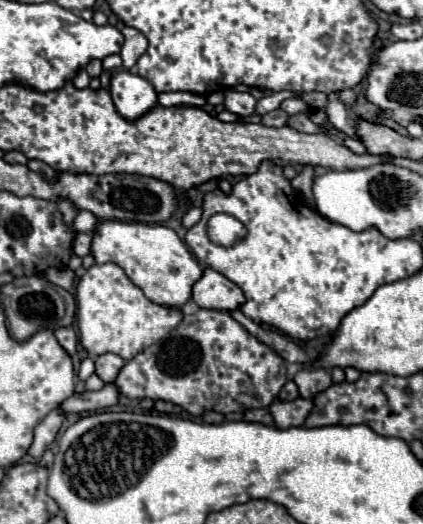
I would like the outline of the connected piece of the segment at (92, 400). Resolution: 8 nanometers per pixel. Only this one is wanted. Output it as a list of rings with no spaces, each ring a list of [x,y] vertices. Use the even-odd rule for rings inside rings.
[[[106,384],[98,392],[86,390],[84,394],[70,396],[66,402],[62,402],[62,410],[66,414],[70,414],[70,412],[96,412],[96,410],[104,410],[104,408],[118,404],[118,398],[120,398],[118,386]]]

